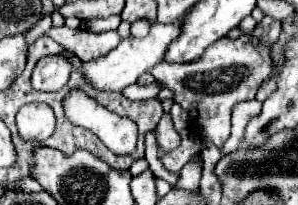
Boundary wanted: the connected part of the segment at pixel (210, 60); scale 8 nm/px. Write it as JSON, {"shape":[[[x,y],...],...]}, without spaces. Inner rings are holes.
{"shape":[[[253,36],[241,38],[221,38],[203,54],[203,58],[189,64],[169,64],[159,62],[153,68],[155,80],[175,92],[175,102],[181,104],[195,124],[199,136],[211,140],[215,146],[223,148],[231,132],[231,110],[237,102],[253,100],[261,82],[275,74],[271,46],[261,44]]]}

